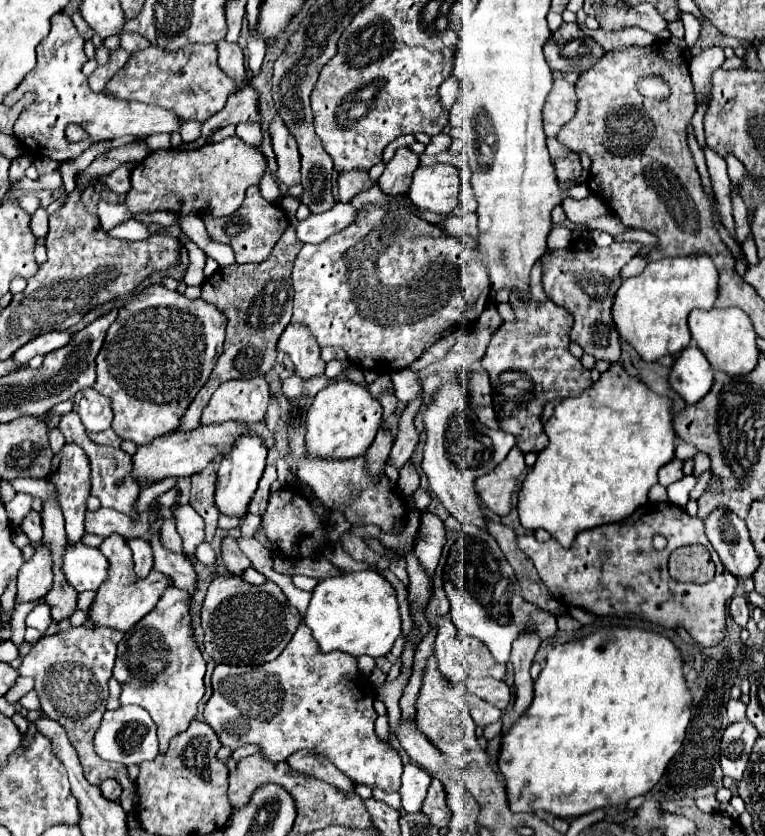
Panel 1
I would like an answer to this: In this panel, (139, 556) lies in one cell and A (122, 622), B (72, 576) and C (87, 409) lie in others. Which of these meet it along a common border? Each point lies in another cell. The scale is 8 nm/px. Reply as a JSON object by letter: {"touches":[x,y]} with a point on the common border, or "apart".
{"A":{"touches":[133,562]},"B":"apart","C":"apart"}

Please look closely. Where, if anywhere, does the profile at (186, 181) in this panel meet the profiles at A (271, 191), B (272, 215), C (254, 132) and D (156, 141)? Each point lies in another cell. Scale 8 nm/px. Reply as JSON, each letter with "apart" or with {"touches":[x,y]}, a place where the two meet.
{"A":{"touches":[261,177]},"B":{"touches":[237,209]},"C":{"touches":[247,143]},"D":{"touches":[160,149]}}

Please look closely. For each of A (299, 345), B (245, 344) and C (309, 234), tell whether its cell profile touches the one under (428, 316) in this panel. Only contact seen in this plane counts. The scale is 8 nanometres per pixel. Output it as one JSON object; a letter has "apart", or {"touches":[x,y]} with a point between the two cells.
{"A":{"touches":[308,331]},"B":{"touches":[292,284]},"C":{"touches":[334,233]}}

